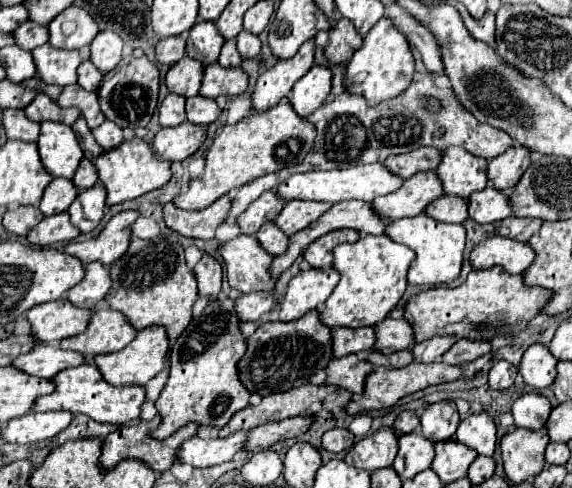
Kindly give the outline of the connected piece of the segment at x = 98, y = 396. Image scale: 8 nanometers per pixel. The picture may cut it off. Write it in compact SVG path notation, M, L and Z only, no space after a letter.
M83 363L79 367L69 367L59 371L53 377L57 389L51 395L45 395L41 399L37 399L37 403L33 405L33 411L71 411L71 413L83 413L87 417L91 417L93 421L99 423L119 423L125 425L131 419L139 419L141 417L141 407L145 403L145 387L141 385L111 385L105 383L103 375L99 373L99 369L91 363Z

